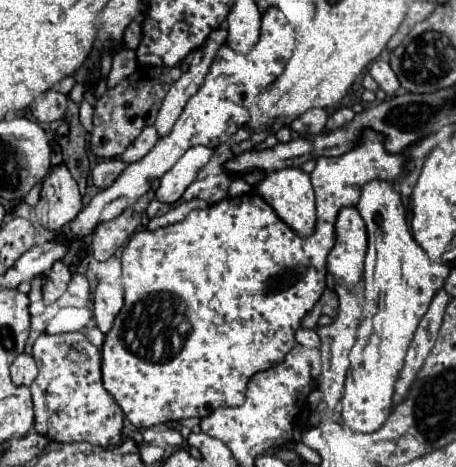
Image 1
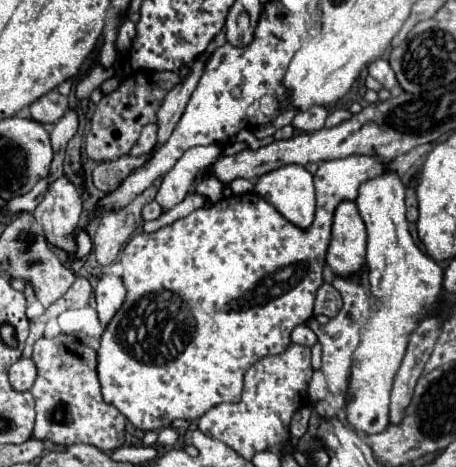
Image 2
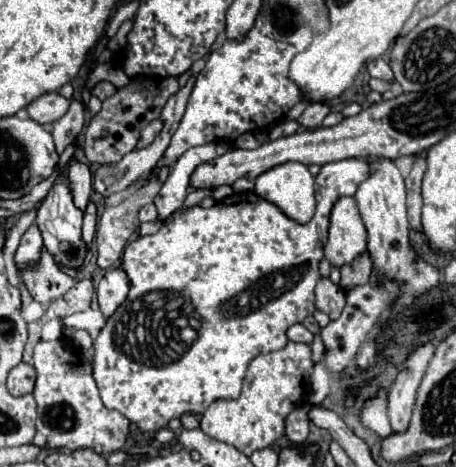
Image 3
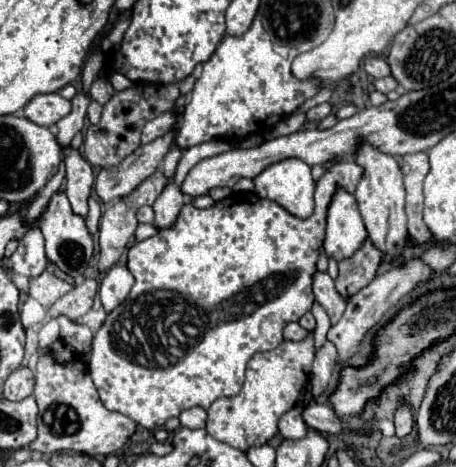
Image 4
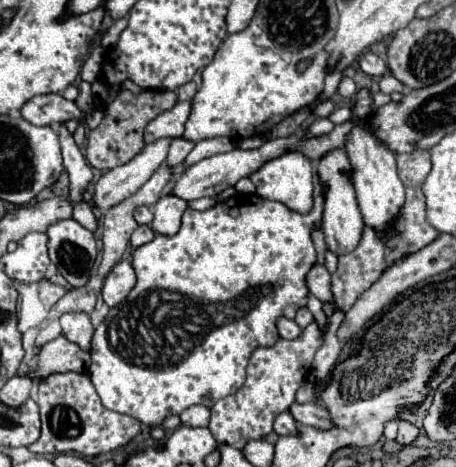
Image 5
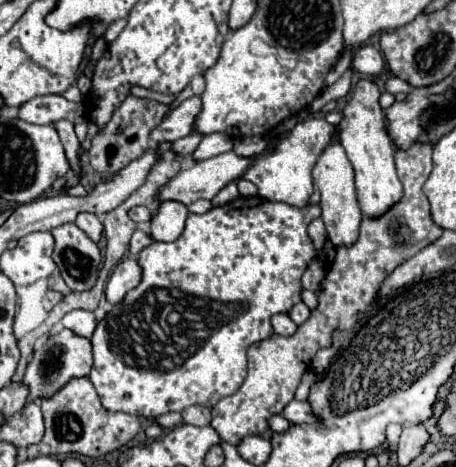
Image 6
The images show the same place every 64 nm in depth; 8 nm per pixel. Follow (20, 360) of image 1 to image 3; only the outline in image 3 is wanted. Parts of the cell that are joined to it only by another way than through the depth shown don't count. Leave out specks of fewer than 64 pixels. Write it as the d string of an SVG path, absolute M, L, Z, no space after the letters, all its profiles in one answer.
M20 362L16 368L10 370L6 386L12 396L24 396L24 394L32 392L34 380L36 380L36 370L30 364Z

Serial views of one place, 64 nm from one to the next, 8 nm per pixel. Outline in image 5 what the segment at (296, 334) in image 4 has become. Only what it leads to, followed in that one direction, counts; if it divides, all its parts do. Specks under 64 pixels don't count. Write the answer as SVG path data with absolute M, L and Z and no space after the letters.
M278 318L276 328L278 328L278 334L282 338L298 338L300 332L302 332L302 328L294 320L290 320L290 318Z

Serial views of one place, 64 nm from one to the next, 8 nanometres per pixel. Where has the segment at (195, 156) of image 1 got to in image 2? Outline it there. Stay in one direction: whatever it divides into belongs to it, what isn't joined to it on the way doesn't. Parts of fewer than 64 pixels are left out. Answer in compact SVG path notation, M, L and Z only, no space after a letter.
M220 144L210 146L194 146L182 154L182 158L174 164L170 172L164 174L160 190L156 194L156 202L162 206L162 212L168 212L176 204L180 204L190 192L196 174L208 168L222 154Z

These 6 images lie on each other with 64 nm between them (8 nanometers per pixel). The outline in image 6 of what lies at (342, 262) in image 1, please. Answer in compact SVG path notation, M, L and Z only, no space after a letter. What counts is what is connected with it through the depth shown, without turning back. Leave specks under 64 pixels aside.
M338 140L326 146L326 150L318 156L318 162L312 170L312 178L322 194L320 208L322 208L322 220L326 224L326 234L334 246L350 246L356 236L358 236L358 226L362 220L362 212L356 200L356 190L354 190L354 168L350 160L346 158L344 148L340 146Z

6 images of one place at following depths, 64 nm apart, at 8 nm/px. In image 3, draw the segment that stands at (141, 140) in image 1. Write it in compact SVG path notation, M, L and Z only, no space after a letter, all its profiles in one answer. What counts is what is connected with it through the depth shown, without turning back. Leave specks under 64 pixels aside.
M158 118L158 120L152 120L150 124L146 124L144 130L142 130L142 136L140 136L138 148L144 148L144 146L152 144L152 140L162 132L162 128L164 128L164 122L162 122L160 118Z

